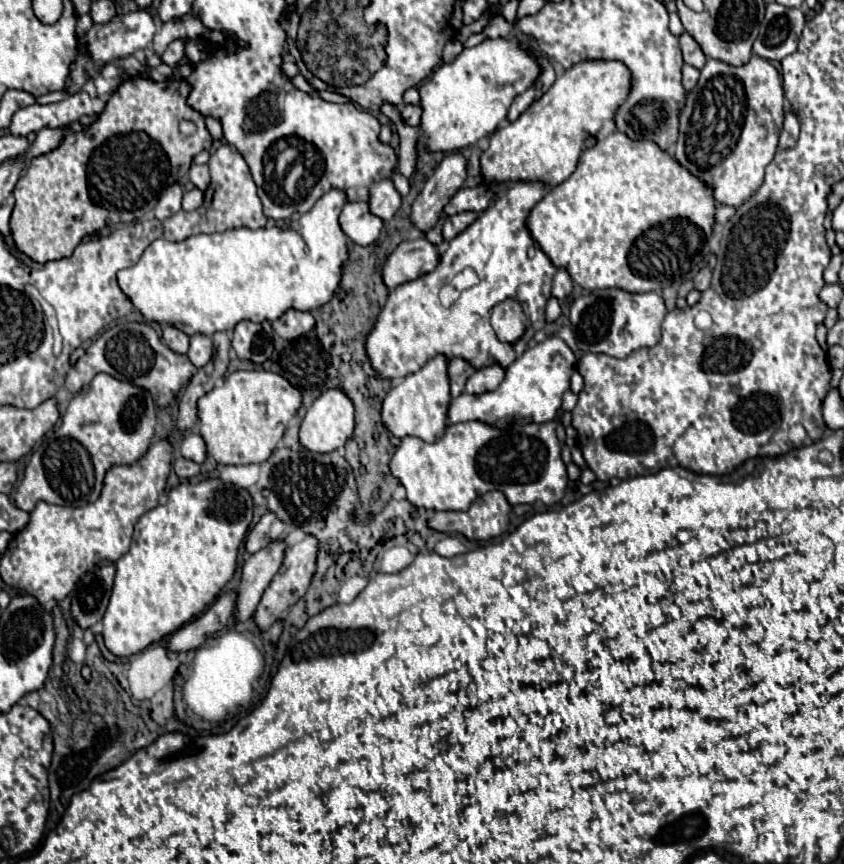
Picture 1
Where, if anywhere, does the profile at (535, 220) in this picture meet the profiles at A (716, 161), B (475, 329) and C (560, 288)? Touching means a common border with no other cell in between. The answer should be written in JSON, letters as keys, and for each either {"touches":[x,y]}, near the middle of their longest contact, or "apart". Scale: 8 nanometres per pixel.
{"A":{"touches":[696,177]},"B":{"touches":[533,237]},"C":{"touches":[569,274]}}

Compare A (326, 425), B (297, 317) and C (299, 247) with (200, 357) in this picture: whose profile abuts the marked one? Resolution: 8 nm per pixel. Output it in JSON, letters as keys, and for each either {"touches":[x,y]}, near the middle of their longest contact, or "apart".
{"A":"apart","B":"apart","C":{"touches":[201,334]}}

